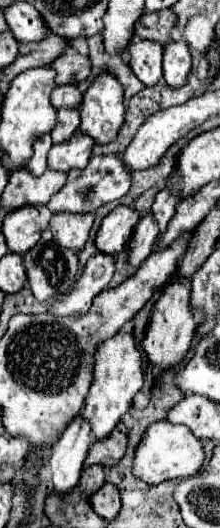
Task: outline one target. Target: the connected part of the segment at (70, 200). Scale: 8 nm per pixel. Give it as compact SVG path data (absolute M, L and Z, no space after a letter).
M91 156L85 170L71 170L67 174L65 186L57 194L53 194L47 208L53 214L57 212L69 212L69 214L95 212L99 206L125 196L129 192L129 186L131 186L131 174L125 170L125 164L117 156Z

